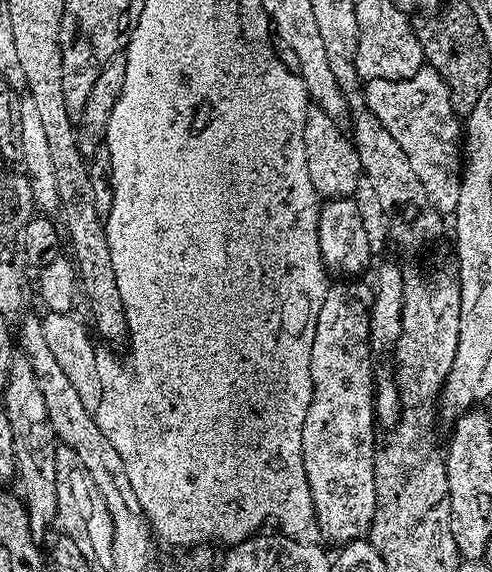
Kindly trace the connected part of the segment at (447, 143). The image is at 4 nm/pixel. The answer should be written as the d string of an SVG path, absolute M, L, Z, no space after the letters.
M420 69L410 78L371 78L364 85L368 107L384 123L386 130L398 141L400 148L407 154L411 171L419 176L419 181L426 189L429 205L442 216L453 214L459 204L461 179L463 177L463 122L454 121L449 111L448 86L442 86L437 75Z

